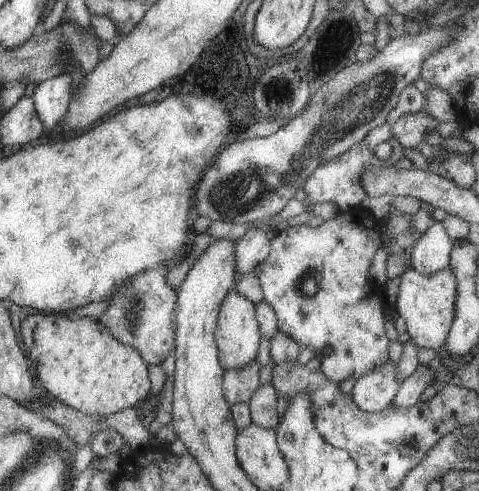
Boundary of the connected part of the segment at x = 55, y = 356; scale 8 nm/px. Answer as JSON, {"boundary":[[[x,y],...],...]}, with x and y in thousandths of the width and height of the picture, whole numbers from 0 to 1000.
{"boundary":[[[71,635],[46,654],[46,692],[104,811],[171,841],[230,847],[307,813],[313,758],[299,723],[251,701],[232,670],[192,646]]]}

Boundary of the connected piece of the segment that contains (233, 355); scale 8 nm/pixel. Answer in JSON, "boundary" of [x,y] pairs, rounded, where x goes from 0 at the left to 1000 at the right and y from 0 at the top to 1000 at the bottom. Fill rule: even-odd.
{"boundary":[[[484,587],[480,599],[466,611],[457,635],[455,672],[449,676],[455,688],[457,733],[468,754],[509,749],[534,733],[543,701],[541,656],[534,656],[534,646],[530,613],[518,611],[514,603]]]}

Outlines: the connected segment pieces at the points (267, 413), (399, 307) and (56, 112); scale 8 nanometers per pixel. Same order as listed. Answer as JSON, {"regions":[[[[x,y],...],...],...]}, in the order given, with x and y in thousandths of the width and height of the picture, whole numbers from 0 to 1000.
{"regions":[[[[547,782],[532,804],[520,815],[526,862],[559,874],[576,874],[580,851],[580,827],[576,819],[576,792],[570,784]]],[[[942,542],[910,558],[885,558],[868,548],[852,546],[837,558],[833,601],[827,609],[827,642],[843,648],[856,688],[875,709],[902,709],[919,715],[927,709],[950,644],[952,603],[956,603],[956,574],[944,560]]],[[[129,147],[113,159],[86,167],[71,181],[67,200],[92,267],[106,265],[138,236],[152,193],[154,159]]]]}

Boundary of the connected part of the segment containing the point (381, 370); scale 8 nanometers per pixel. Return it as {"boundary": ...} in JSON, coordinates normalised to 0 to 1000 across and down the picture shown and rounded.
{"boundary":[[[806,733],[797,745],[777,749],[764,766],[752,766],[733,798],[741,821],[764,839],[793,839],[820,821],[831,792],[831,745]]]}

